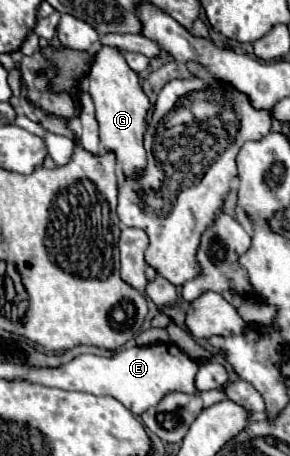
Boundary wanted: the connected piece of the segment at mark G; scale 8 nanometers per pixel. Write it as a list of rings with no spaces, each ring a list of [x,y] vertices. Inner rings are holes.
[[[103,46],[95,54],[95,60],[89,72],[89,96],[97,108],[101,146],[105,148],[105,152],[115,154],[115,160],[121,164],[123,176],[127,180],[139,180],[147,164],[143,134],[147,130],[145,118],[151,104],[139,84],[139,76],[127,66],[123,54],[117,48]]]

